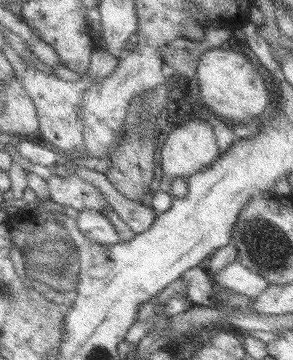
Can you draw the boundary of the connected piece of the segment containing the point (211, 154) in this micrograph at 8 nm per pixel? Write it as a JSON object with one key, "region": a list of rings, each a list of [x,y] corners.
{"region":[[[197,117],[196,120],[188,120],[183,125],[172,127],[165,134],[164,139],[160,142],[160,167],[161,181],[160,186],[166,192],[170,192],[170,183],[172,179],[180,177],[185,179],[189,175],[194,175],[208,167],[218,156],[218,148],[214,142],[212,128],[204,118]]]}

